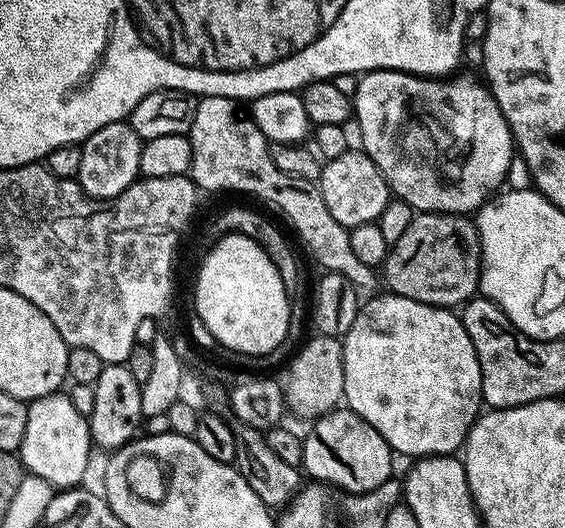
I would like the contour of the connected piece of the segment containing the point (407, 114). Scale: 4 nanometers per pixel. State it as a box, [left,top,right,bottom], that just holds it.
[354,71,514,217]

